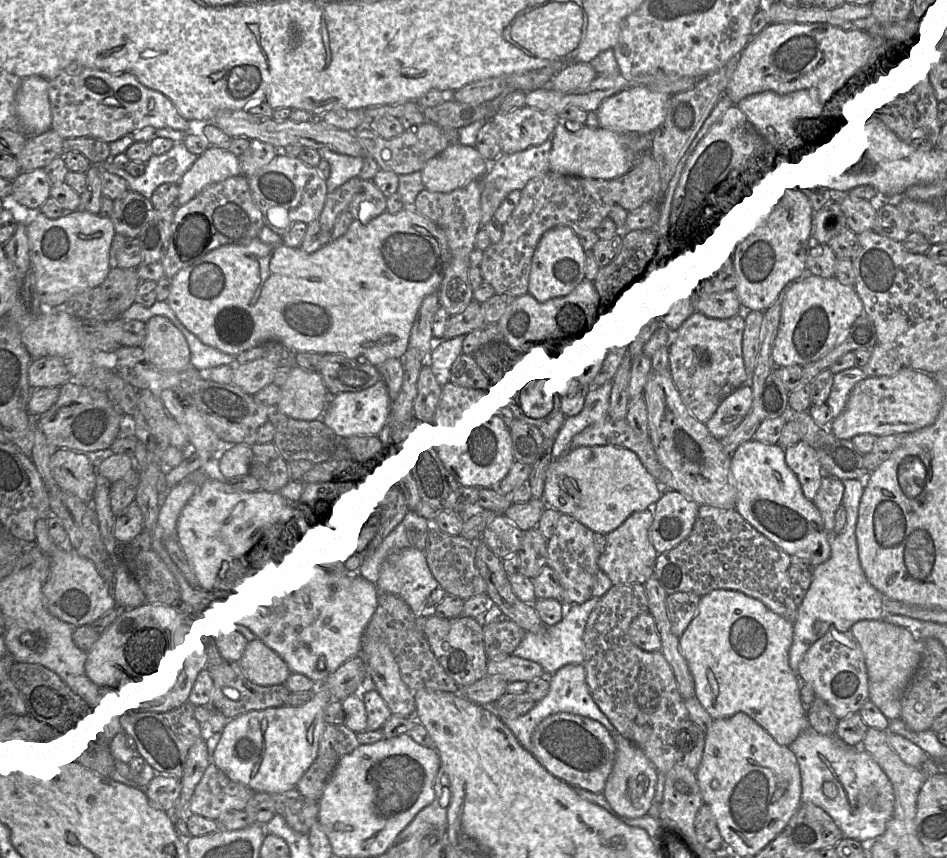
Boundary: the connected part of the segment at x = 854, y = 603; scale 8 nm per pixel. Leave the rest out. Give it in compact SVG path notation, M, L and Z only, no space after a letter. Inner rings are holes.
M842 480L842 505L846 510L846 525L837 535L831 535L829 559L812 570L812 583L798 607L793 623L793 640L789 650L789 665L797 674L798 667L808 649L829 630L847 632L861 620L880 620L884 615L885 597L867 580L859 561L856 542L856 524L864 480Z

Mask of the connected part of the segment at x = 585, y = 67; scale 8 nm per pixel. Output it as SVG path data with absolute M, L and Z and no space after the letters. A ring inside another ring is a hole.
M576 62L559 70L549 86L555 91L572 93L586 89L596 77L597 73L590 63Z

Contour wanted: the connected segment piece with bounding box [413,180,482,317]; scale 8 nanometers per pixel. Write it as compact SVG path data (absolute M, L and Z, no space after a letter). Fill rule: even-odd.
M481 180L471 181L450 193L424 189L418 194L413 209L433 221L447 238L451 259L439 289L439 301L451 317L458 316L475 303L469 275L470 256L476 249L476 236L481 227Z

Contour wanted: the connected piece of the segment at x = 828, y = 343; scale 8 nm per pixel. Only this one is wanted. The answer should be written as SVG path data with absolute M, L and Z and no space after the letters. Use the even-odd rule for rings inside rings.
M806 274L792 282L782 301L778 331L772 358L779 367L814 362L841 344L850 327L863 312L863 304L854 286L842 284L836 277Z

